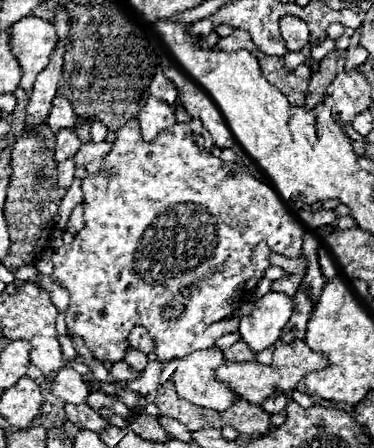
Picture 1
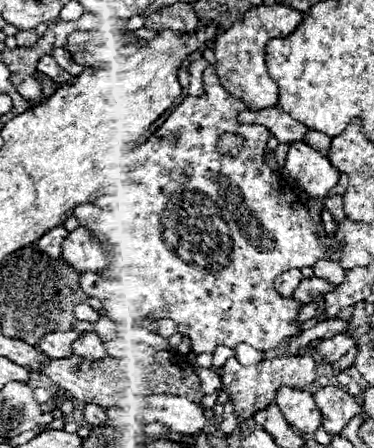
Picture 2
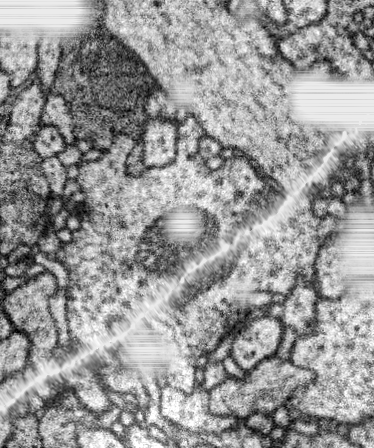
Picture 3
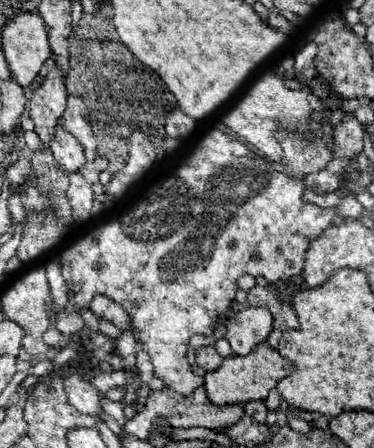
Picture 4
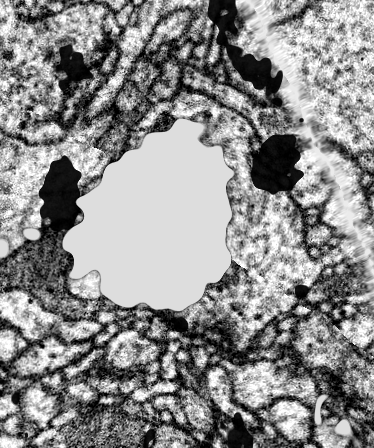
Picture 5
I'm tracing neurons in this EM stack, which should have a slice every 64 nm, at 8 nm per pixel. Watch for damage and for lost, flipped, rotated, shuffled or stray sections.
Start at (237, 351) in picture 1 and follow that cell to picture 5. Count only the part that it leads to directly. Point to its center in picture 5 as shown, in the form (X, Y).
(320, 234)

